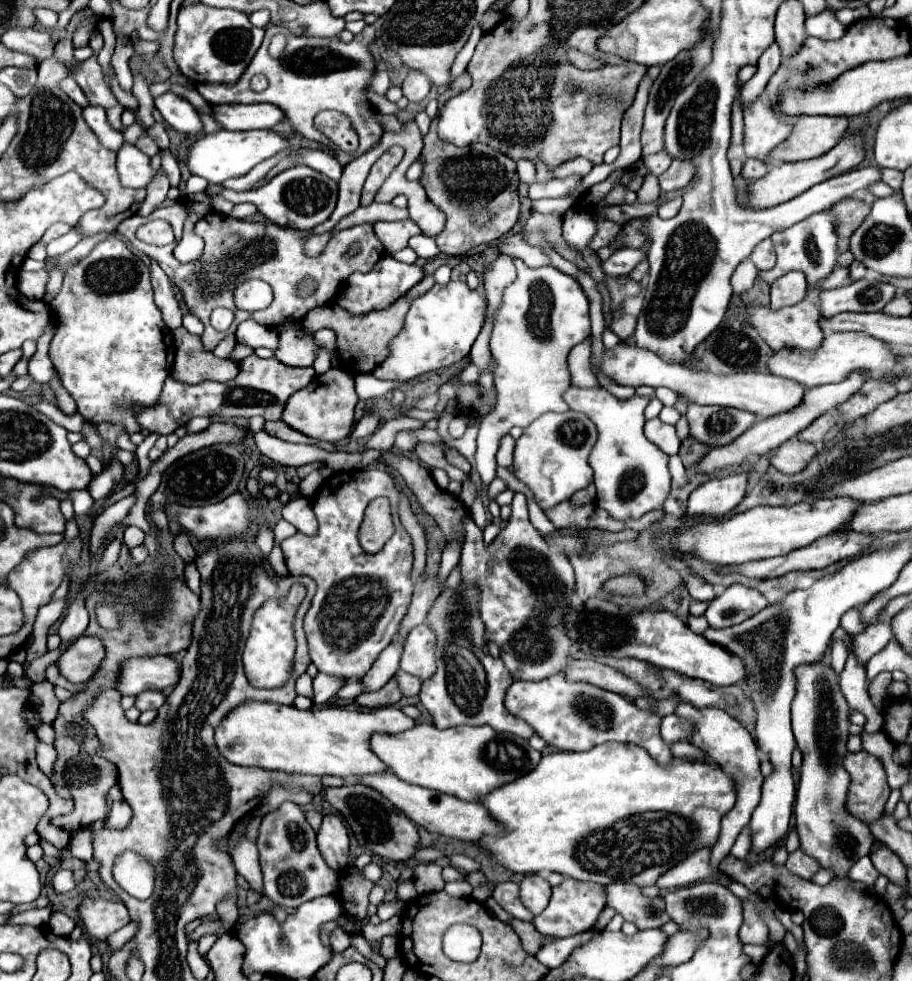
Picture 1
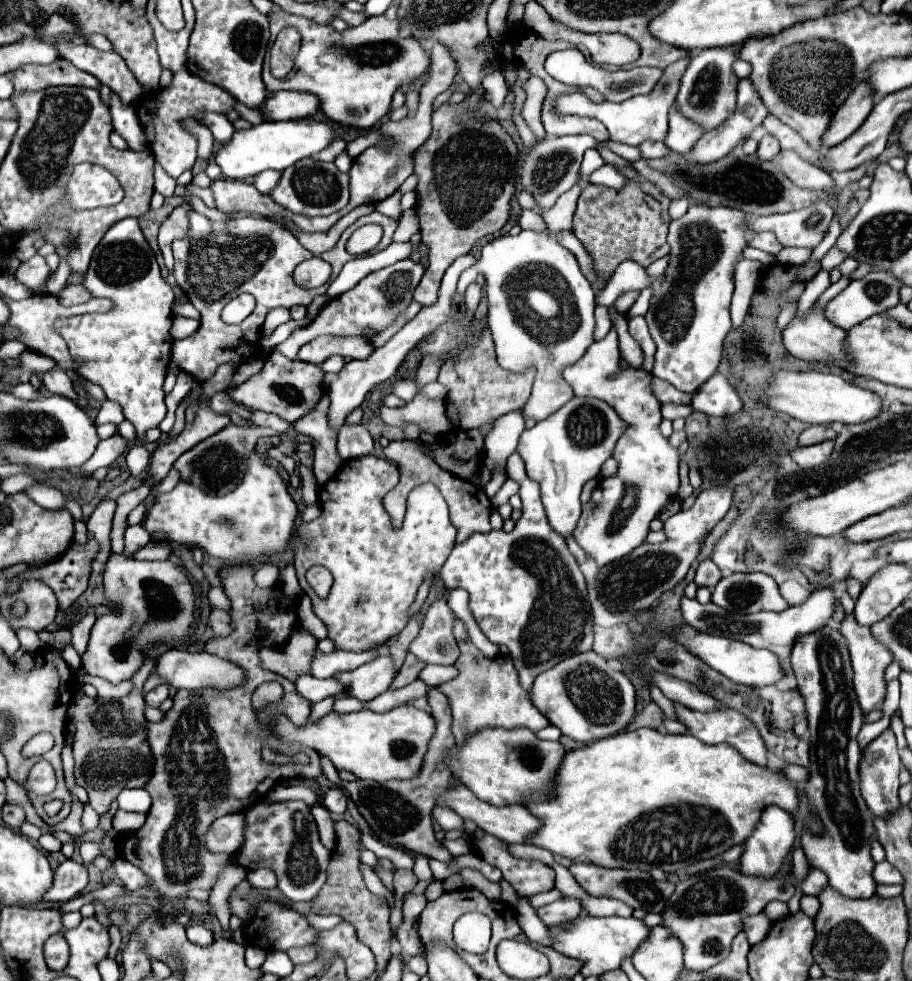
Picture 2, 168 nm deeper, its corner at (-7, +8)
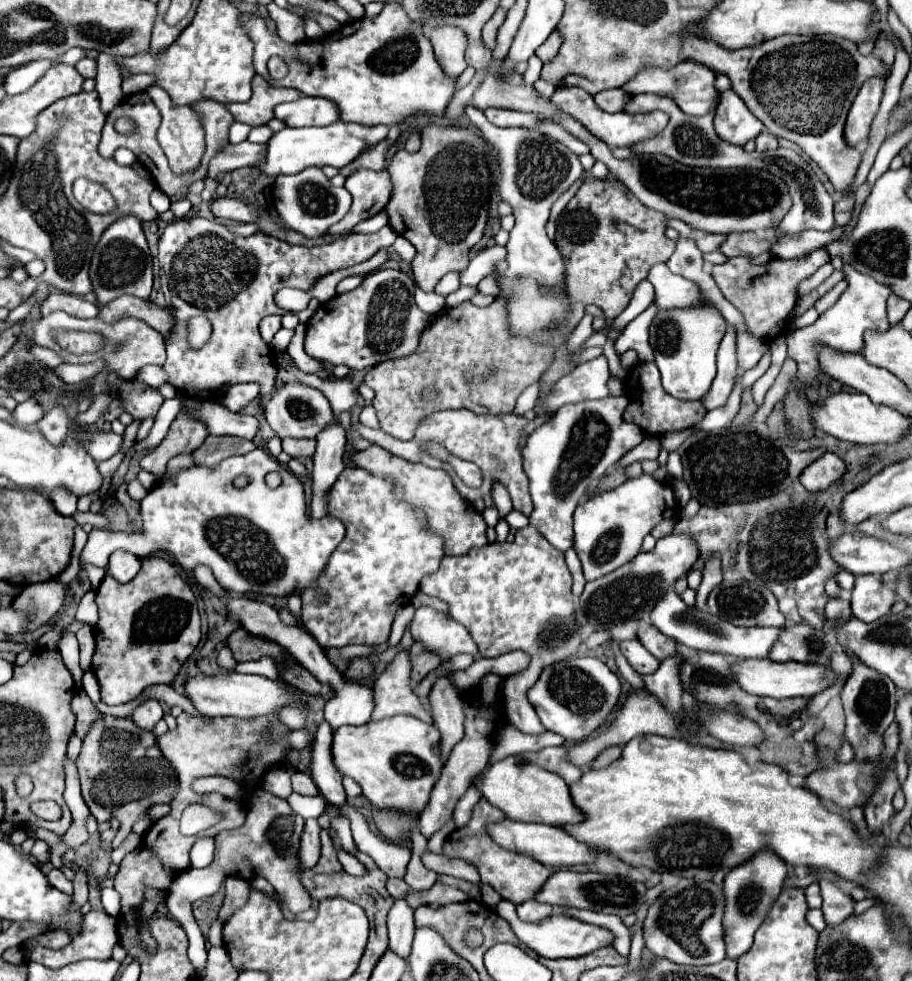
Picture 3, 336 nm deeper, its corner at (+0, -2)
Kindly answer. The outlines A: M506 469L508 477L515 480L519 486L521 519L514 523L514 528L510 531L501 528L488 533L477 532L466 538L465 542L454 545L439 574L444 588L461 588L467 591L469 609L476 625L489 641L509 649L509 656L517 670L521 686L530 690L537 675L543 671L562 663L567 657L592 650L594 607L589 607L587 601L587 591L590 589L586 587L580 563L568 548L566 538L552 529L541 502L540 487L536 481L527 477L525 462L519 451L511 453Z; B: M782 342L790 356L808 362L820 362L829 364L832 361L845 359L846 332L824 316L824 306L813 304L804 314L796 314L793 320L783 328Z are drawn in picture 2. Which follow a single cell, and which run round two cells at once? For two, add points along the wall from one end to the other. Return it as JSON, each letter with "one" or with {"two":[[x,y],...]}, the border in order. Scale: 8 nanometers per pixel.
{"A":"one","B":"one"}

